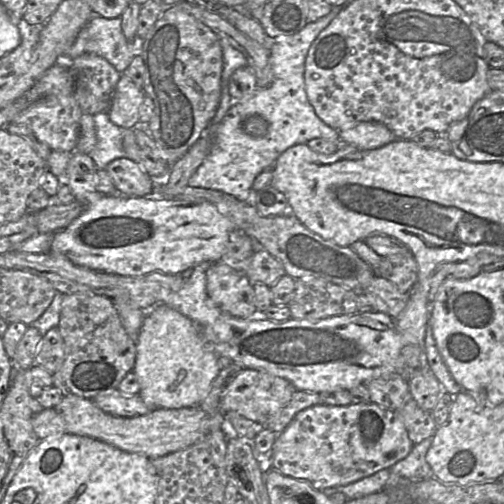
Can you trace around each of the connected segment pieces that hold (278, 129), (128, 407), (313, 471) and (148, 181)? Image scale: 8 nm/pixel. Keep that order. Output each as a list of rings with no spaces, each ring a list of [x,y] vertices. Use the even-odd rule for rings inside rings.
[[[344,7],[333,10],[316,22],[307,23],[302,30],[292,36],[279,37],[271,40],[270,63],[273,70],[273,81],[267,87],[259,86],[252,96],[244,102],[236,102],[228,110],[223,120],[217,125],[213,136],[213,145],[209,155],[188,181],[188,186],[214,189],[225,192],[240,201],[249,200],[253,196],[252,184],[258,174],[272,168],[279,156],[296,144],[307,144],[315,138],[323,138],[342,145],[339,131],[325,124],[315,113],[307,97],[305,86],[305,62],[309,49],[318,35],[331,23]],[[260,115],[269,123],[268,134],[264,137],[252,137],[243,129],[243,122],[253,116]]]
[[[118,390],[105,391],[91,400],[101,410],[115,416],[135,417],[151,411],[138,394],[125,395]]]
[[[373,402],[346,406],[318,404],[297,413],[285,430],[277,434],[270,454],[261,458],[281,474],[306,481],[314,489],[323,491],[391,468],[413,446],[397,411]]]
[[[128,157],[108,164],[105,171],[112,178],[118,194],[126,196],[152,196],[156,186],[153,179],[139,164]]]

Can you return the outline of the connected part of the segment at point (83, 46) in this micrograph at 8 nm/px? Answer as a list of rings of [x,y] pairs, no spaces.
[[[93,15],[79,32],[73,45],[61,61],[72,61],[83,54],[93,53],[105,58],[115,69],[123,73],[135,56],[141,55],[144,39],[126,39],[121,19]]]

